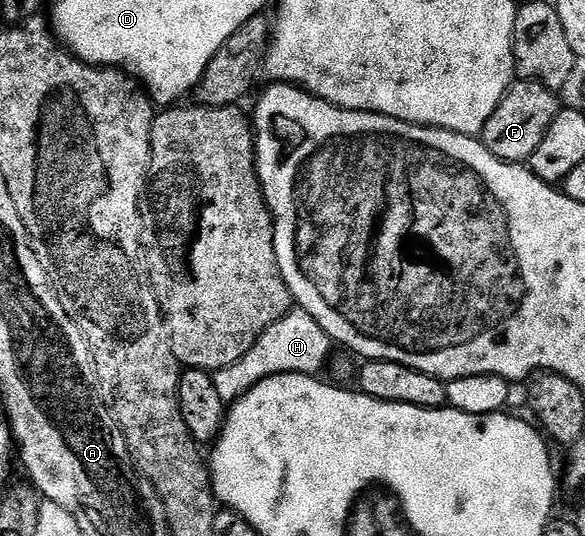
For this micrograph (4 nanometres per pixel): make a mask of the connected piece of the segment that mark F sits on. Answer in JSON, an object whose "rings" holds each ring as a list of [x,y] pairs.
{"rings":[[[517,79],[509,88],[508,93],[498,102],[498,110],[490,114],[490,122],[486,122],[482,133],[482,142],[490,154],[500,160],[507,160],[510,164],[527,162],[538,150],[542,138],[546,138],[546,130],[560,113],[561,101],[556,101],[557,93],[536,80]]]}

